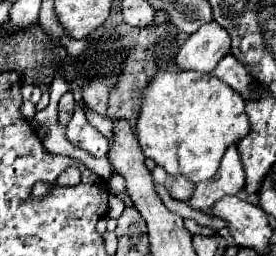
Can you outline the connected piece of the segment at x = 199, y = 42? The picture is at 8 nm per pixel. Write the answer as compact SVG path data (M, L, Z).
M201 25L177 53L177 67L185 71L209 73L215 67L215 61L231 49L231 37L227 29L219 25L219 35L213 33L207 25Z

